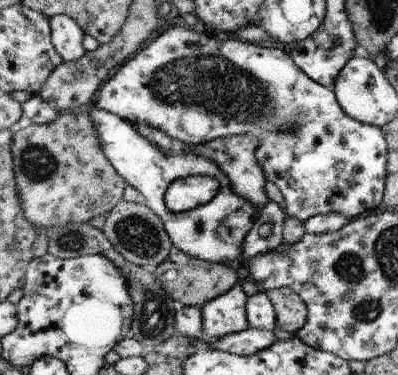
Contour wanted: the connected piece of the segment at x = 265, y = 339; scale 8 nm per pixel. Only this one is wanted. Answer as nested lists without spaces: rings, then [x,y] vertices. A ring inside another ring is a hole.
[[[247,327],[241,332],[218,339],[214,348],[228,353],[251,356],[271,347],[276,341],[273,331]]]

